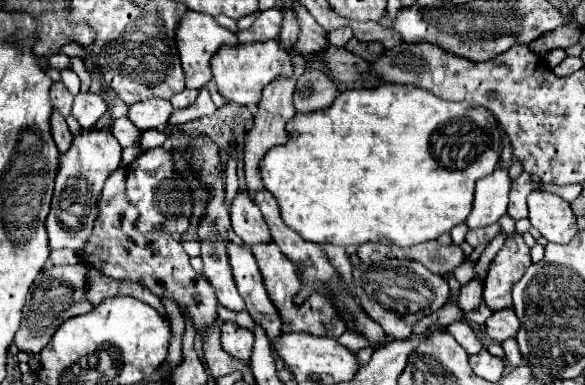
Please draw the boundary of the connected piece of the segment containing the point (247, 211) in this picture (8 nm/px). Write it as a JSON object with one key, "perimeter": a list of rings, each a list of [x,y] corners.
{"perimeter":[[[246,191],[236,193],[230,205],[230,215],[232,215],[232,229],[246,245],[256,245],[272,239],[260,209],[254,207]]]}

